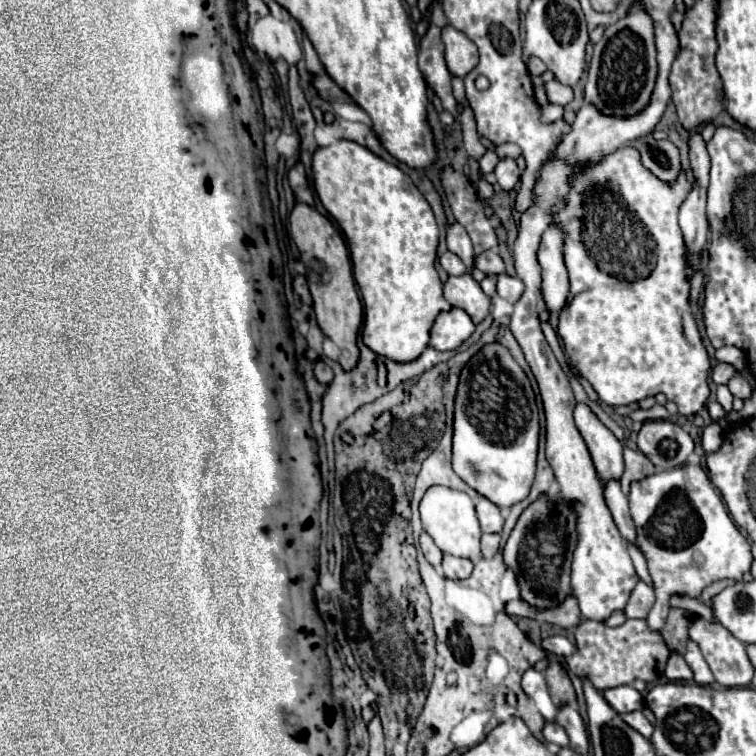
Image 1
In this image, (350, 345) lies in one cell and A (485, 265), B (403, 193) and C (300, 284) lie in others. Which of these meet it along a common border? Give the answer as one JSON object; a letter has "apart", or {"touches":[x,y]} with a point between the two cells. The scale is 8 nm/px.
{"A":"apart","B":{"touches":[352,271]},"C":{"touches":[309,289]}}

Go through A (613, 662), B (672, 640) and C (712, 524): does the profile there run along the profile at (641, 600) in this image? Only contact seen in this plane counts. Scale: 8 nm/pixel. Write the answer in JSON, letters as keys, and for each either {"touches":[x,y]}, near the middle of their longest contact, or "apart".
{"A":{"touches":[636,617]},"B":"apart","C":{"touches":[654,601]}}

